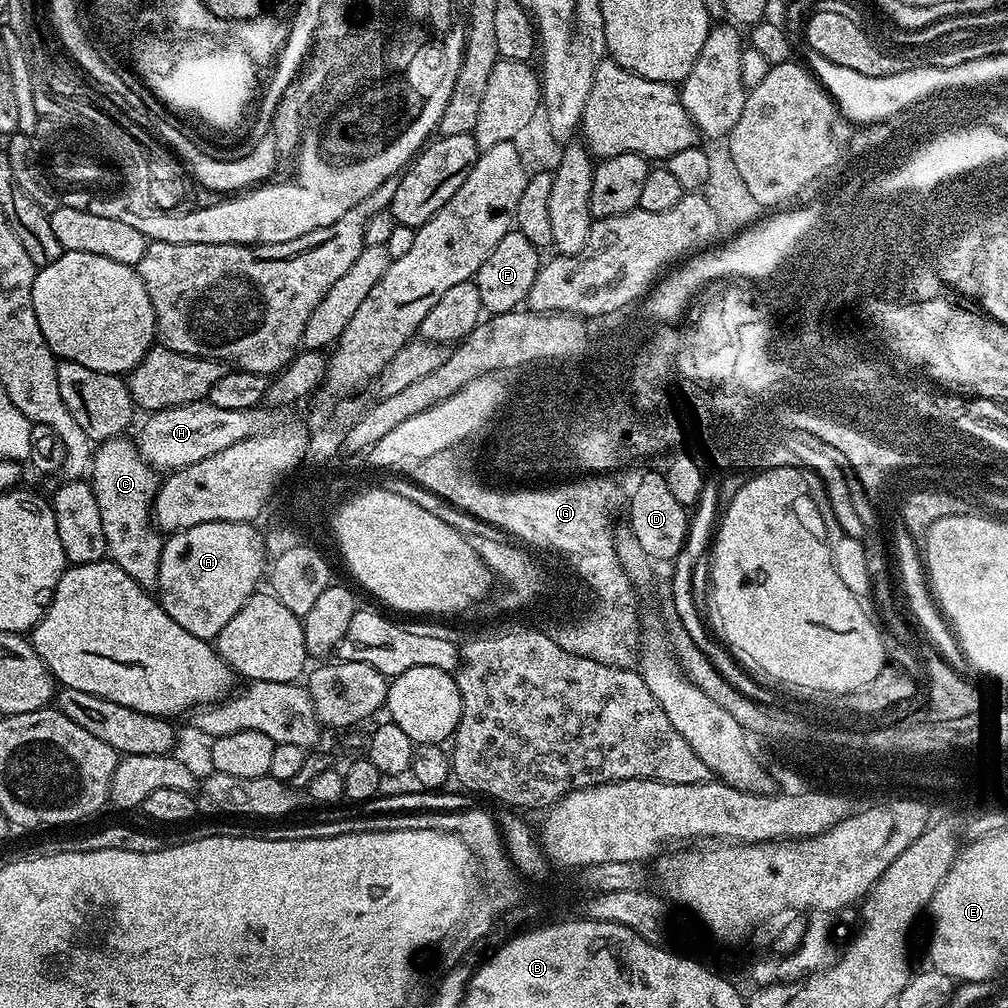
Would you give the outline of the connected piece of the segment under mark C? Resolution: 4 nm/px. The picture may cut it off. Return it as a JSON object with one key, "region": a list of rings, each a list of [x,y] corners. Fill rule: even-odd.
{"region":[[[128,438],[103,441],[95,449],[90,465],[90,483],[102,514],[102,534],[106,534],[107,555],[134,582],[149,590],[158,582],[158,566],[164,540],[154,527],[152,504],[162,480],[155,468],[140,456],[137,445]]]}

